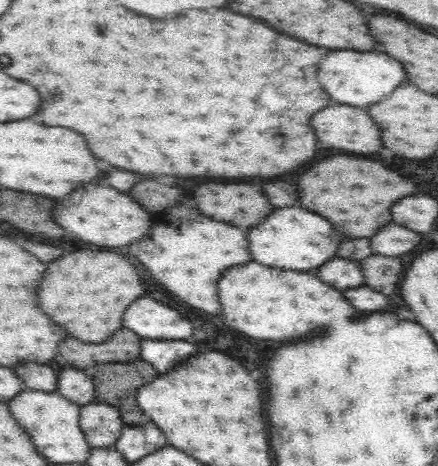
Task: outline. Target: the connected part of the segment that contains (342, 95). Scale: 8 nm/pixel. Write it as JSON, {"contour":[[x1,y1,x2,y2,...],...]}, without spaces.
{"contour":[[348,49,326,51,320,63,316,63,316,75,318,83,322,83,322,91,326,91,332,101,354,107,366,107,380,101,405,79,404,71,396,59,384,53,358,53]]}

